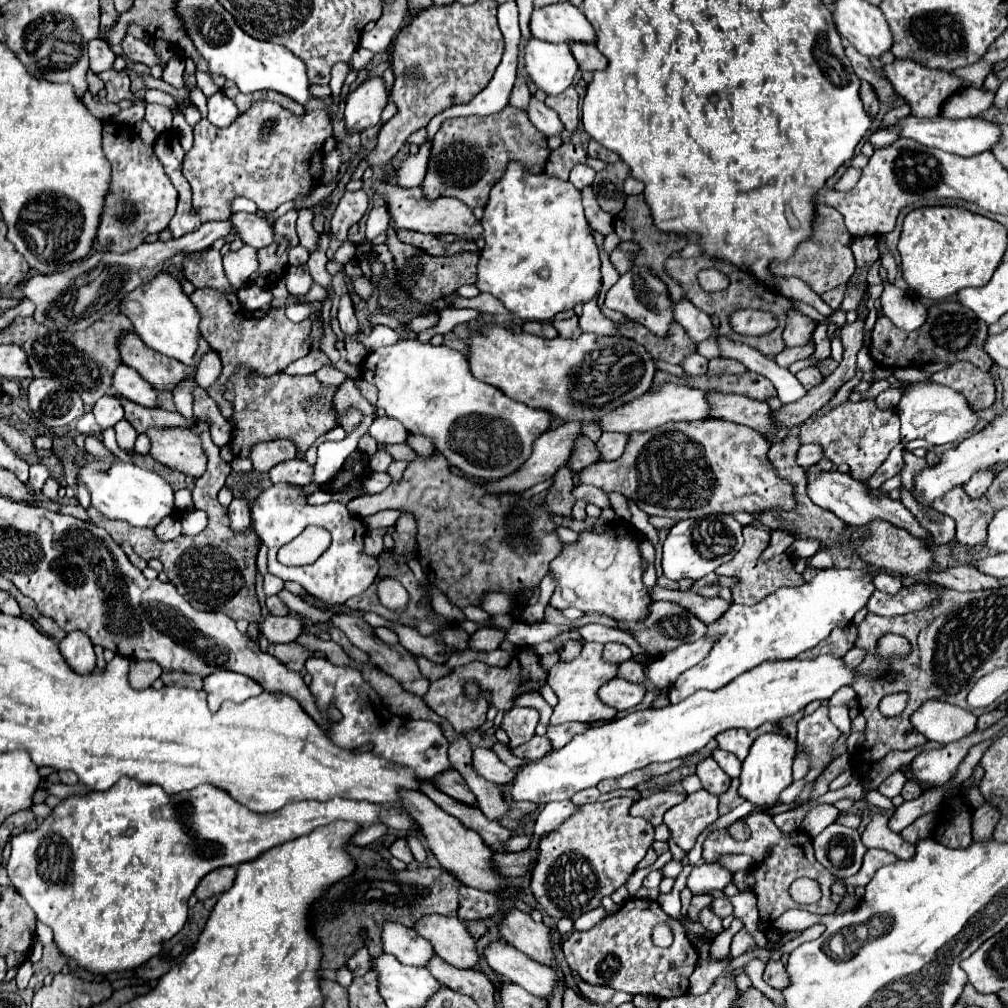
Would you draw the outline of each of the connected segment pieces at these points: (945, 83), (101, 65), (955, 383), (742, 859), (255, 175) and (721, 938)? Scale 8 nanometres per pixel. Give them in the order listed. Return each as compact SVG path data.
M895 60L893 64L887 64L883 70L885 70L887 78L891 80L891 84L895 86L895 92L913 106L913 112L909 116L917 116L917 118L939 116L939 110L941 110L943 102L951 94L955 94L955 92L959 92L963 88L963 82L959 78L951 76L949 72L929 70L925 66L919 66L913 60Z
M95 38L89 42L89 58L91 58L91 70L95 74L111 70L113 62L115 62L115 54L113 54L111 46L101 38Z
M955 362L947 370L935 372L931 376L931 380L965 394L965 398L969 400L969 404L975 412L989 408L995 402L993 378L987 376L987 372L977 370L977 366L973 366L969 362Z
M730 854L720 857L718 864L727 868L730 872L746 871L753 866L754 861L748 855Z
M255 102L247 112L239 114L235 118L235 122L227 128L217 128L213 126L209 120L201 120L197 126L195 126L195 142L193 142L193 148L185 154L185 160L183 160L183 176L187 178L187 182L191 184L193 188L193 208L197 210L197 214L201 216L201 222L207 222L207 220L225 220L231 216L231 202L237 198L237 196L245 196L249 200L253 200L259 210L265 210L265 212L271 212L275 208L279 208L283 202L289 202L289 200L297 200L297 198L305 198L321 180L323 176L323 142L333 134L331 130L331 120L329 120L329 114L327 110L313 110L313 112L305 112L303 116L295 116L291 114L289 110L285 110L283 106L275 104L275 102Z
M734 918L730 928L724 930L719 936L714 938L711 942L710 958L712 960L722 960L730 956L730 944L732 937L743 928L741 921Z

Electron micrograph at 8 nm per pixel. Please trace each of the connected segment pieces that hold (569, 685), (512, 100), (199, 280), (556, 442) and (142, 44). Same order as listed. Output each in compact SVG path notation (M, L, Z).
M585 644L583 652L571 660L571 662L559 662L549 670L547 684L555 690L559 704L553 708L551 724L563 724L563 722L585 722L591 724L595 720L613 720L617 716L617 710L603 704L597 696L599 686L613 680L617 676L619 664L603 662L603 644Z
M517 76L517 82L515 82L515 86L513 86L513 92L511 92L511 96L509 96L509 104L511 106L515 106L515 108L527 108L527 104L529 104L529 100L531 100L531 92L529 92L529 84L527 84L527 78L525 76Z
M207 250L201 258L187 256L183 260L183 274L195 288L215 288L221 292L237 292L223 274L221 254L215 250Z
M565 422L563 426L545 432L541 438L535 440L531 458L529 458L515 474L511 474L511 476L507 476L507 478L503 478L503 480L497 480L497 482L489 482L489 484L485 486L487 492L493 492L493 494L499 494L499 492L521 492L521 490L527 490L527 488L531 488L531 486L543 482L543 480L551 478L557 468L567 466L567 462L569 462L569 458L571 458L571 452L573 452L573 444L575 444L575 440L583 434L583 432L581 432L581 426L583 426L583 422Z
M127 36L125 40L123 40L123 52L125 52L125 56L127 58L131 58L133 62L141 62L141 64L145 64L145 66L155 66L155 64L159 64L159 66L165 66L163 64L163 60L155 54L155 50L153 50L153 46L149 44L149 42L145 42L145 40L139 40L139 38L135 38L135 36Z

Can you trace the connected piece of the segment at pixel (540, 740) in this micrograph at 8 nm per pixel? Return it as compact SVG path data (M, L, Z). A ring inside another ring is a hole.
M533 736L529 742L525 742L523 746L517 748L509 748L511 754L525 758L525 760L535 760L535 758L543 758L543 754L551 752L551 742L547 740L547 736Z

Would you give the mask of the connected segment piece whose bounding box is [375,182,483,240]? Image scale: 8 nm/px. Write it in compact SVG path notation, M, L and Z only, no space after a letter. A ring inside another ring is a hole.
M375 182L375 190L383 192L385 202L389 204L389 214L395 220L397 228L415 230L423 234L455 234L455 236L471 236L473 240L483 236L481 222L473 216L473 210L467 208L463 202L455 198L437 198L427 200L421 192L421 188L401 188L401 186L389 186L385 182Z

